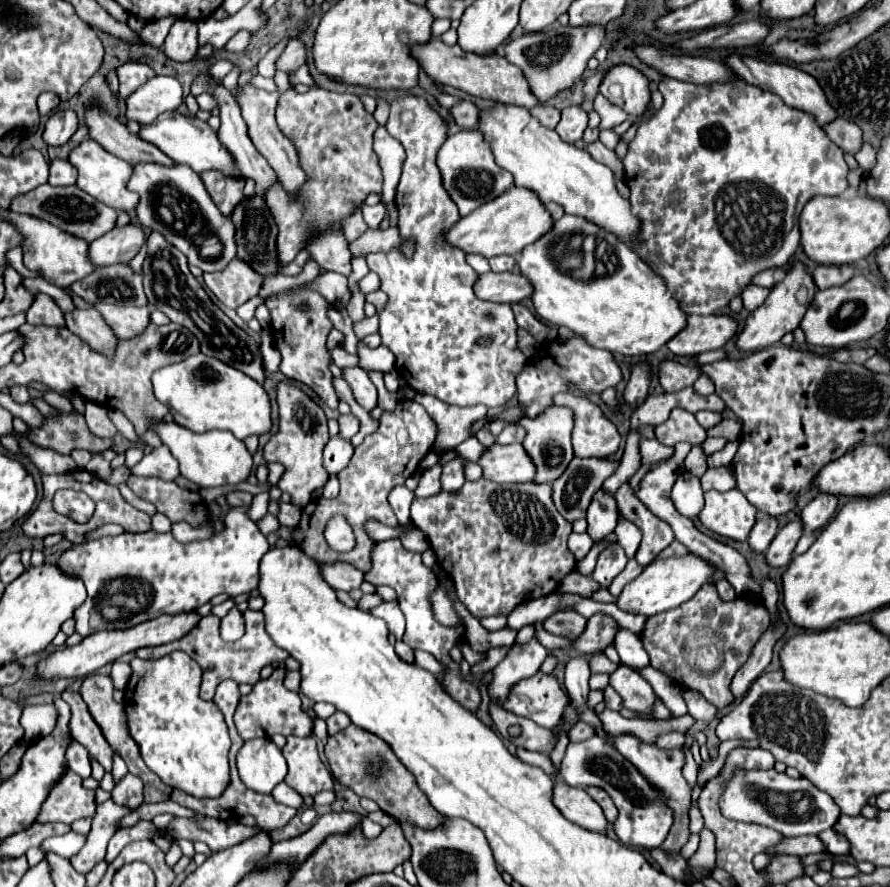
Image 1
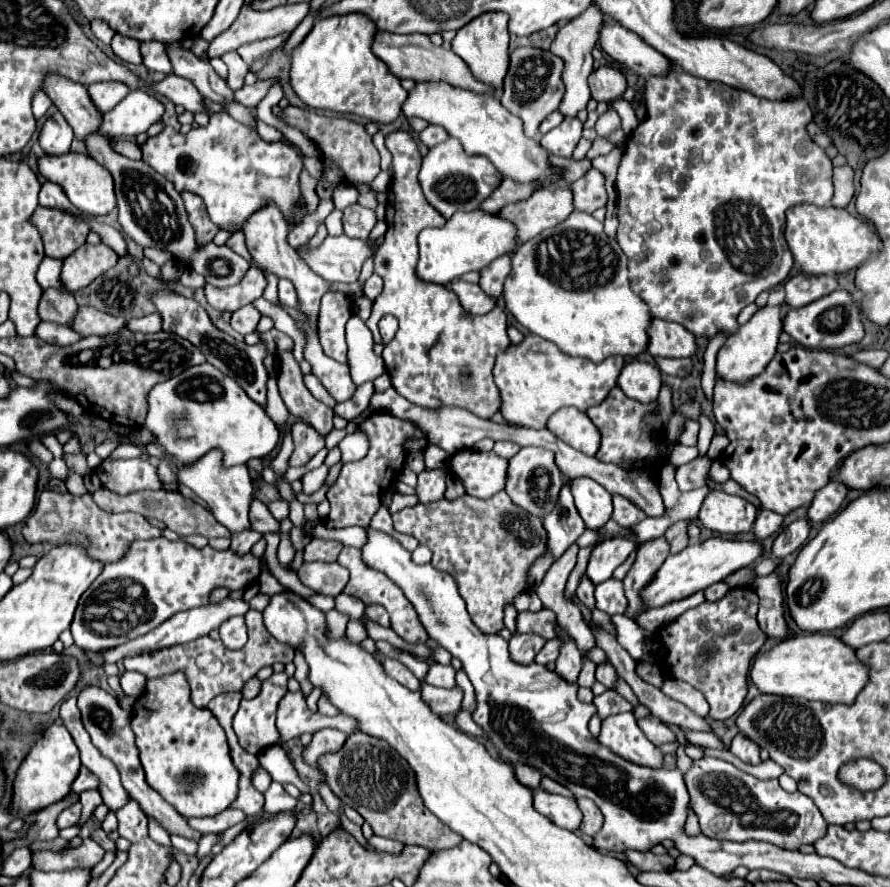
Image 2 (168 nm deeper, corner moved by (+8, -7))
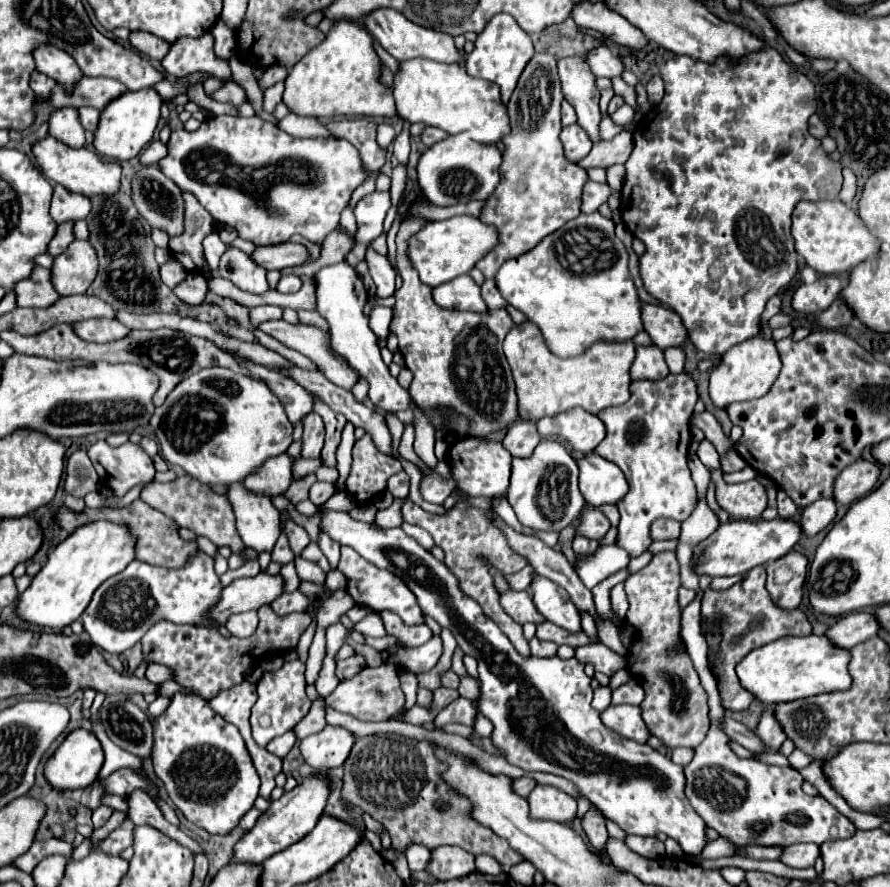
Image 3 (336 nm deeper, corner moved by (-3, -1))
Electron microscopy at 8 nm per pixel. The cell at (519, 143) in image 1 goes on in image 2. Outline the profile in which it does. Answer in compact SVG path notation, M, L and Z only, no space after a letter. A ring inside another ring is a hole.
M417 84L407 96L403 112L407 118L419 116L429 124L443 126L449 136L461 140L467 154L487 156L505 178L519 184L533 184L535 190L539 190L551 184L563 184L565 180L565 168L553 166L549 162L549 152L541 146L541 142L529 138L523 132L523 122L507 112L507 108L503 108L493 96L473 94L469 90L451 88L449 84Z

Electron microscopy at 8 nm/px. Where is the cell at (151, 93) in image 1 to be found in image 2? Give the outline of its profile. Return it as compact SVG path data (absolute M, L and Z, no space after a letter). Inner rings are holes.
M133 90L113 110L103 114L101 134L111 138L133 138L145 134L161 120L165 106L145 90Z

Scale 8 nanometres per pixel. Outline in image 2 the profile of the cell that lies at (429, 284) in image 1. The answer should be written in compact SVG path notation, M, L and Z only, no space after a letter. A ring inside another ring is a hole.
M405 130L389 132L385 146L393 156L393 178L387 192L387 234L373 258L375 274L383 278L385 286L375 298L371 316L365 324L373 332L373 338L381 340L379 320L385 314L399 320L397 334L389 344L385 344L383 360L393 388L403 398L431 410L441 406L459 406L479 418L491 418L501 408L501 394L493 382L493 364L511 344L507 338L507 316L499 306L483 316L471 316L461 310L463 306L459 298L447 288L447 284L425 282L417 276L419 232L429 226L443 226L447 220L435 212L421 192L417 174L423 156L411 134Z

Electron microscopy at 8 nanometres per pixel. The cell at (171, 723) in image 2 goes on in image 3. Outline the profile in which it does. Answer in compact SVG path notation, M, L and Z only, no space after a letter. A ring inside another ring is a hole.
M174 694L168 710L154 720L152 764L154 764L154 774L162 780L164 790L168 798L174 802L174 806L184 814L186 820L190 820L192 824L196 824L198 828L210 834L220 834L220 836L230 834L258 798L260 780L254 770L254 764L250 762L250 754L244 746L244 740L238 734L238 728L226 722L222 716L214 714L208 702L198 696Z

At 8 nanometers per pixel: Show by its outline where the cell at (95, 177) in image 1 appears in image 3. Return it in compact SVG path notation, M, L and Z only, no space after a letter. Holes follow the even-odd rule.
M46 136L32 146L32 154L36 156L40 170L48 180L62 184L66 190L72 190L76 194L90 198L94 194L114 194L120 188L120 166L116 162L102 160L96 152L88 148L74 150L56 140L54 136Z

